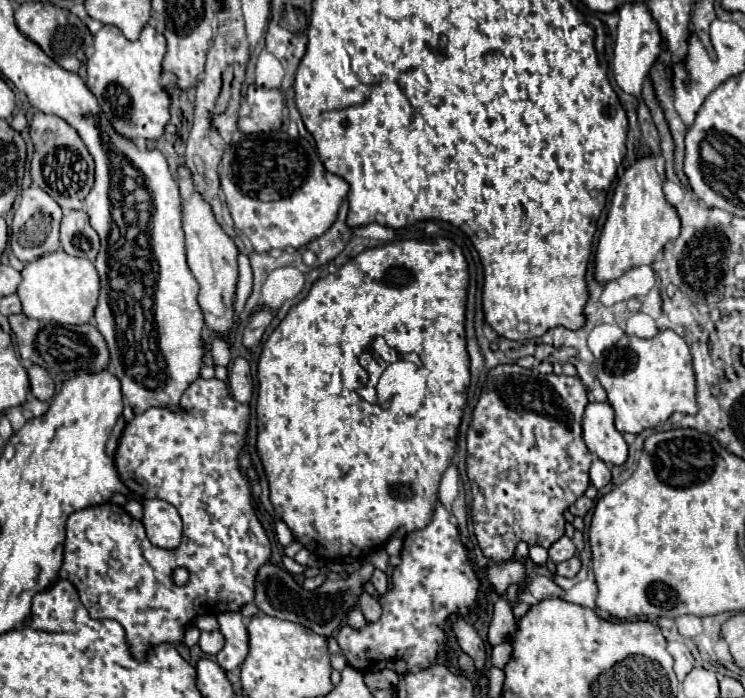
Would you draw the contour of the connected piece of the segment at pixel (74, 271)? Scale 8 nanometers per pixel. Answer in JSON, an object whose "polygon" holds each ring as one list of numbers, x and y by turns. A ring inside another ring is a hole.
{"polygon":[[59,249,27,263,21,271,21,277,23,281,17,289,17,295,27,317,55,321,61,325,83,325,93,317,99,297,99,275,89,259,79,259]]}

